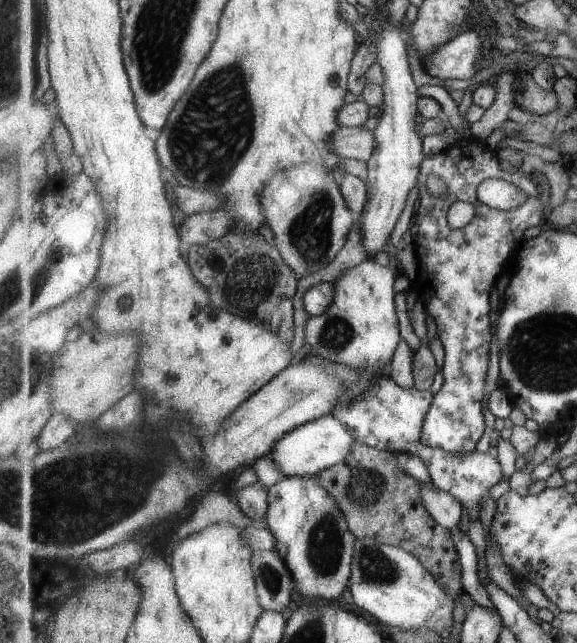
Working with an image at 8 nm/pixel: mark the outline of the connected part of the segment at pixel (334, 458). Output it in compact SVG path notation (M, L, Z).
M325 415L314 421L299 425L297 429L291 430L276 442L275 448L269 456L283 471L285 477L307 477L318 475L322 470L330 469L338 462L345 460L353 443L357 441L351 434L348 426L345 426L333 415Z

